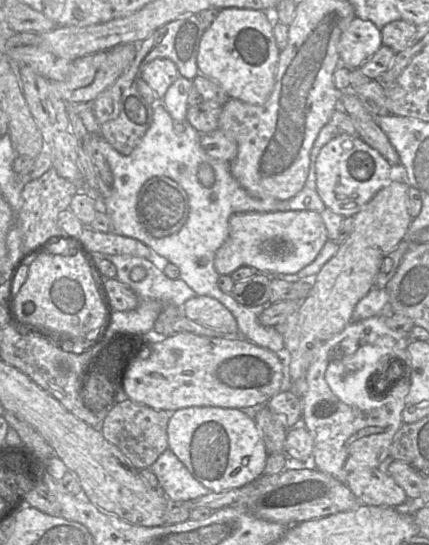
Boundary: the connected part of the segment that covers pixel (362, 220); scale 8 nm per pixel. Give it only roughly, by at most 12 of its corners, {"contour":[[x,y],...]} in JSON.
{"contour":[[389,181],[283,324],[300,398],[319,349],[351,322],[382,259],[408,236],[406,182]]}

